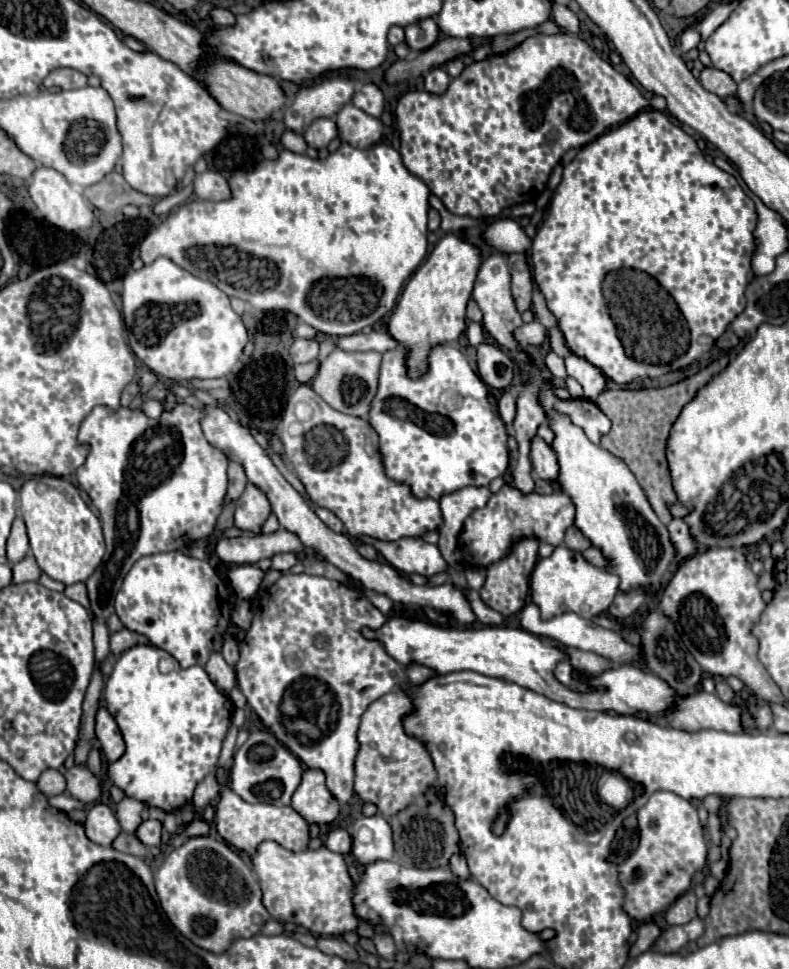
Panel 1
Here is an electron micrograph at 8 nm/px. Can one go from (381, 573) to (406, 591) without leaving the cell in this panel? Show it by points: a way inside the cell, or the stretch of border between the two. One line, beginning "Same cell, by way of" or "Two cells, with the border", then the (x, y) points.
Same cell, by way of (389, 585)

